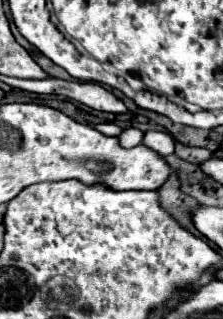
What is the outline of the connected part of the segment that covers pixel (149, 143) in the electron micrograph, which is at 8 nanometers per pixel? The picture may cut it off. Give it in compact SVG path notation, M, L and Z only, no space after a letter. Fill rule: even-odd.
M151 130L151 132L145 134L143 144L145 144L147 148L155 150L155 152L161 154L161 156L169 156L169 154L173 154L173 144L175 144L175 142L173 142L173 138L171 138L167 132Z

